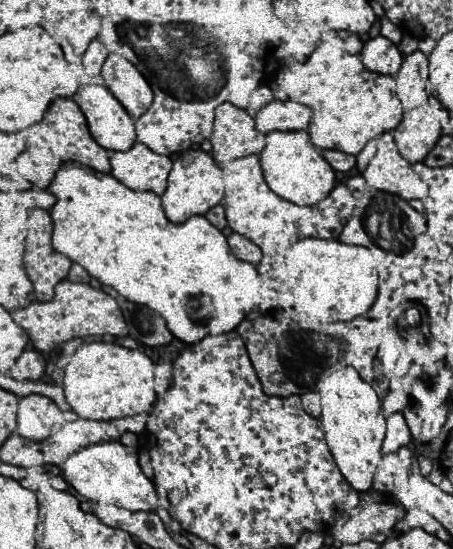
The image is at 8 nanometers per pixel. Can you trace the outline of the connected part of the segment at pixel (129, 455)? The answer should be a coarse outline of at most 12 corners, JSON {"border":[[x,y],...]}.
{"border":[[137,447],[79,449],[65,481],[85,499],[155,511],[155,485]]}

